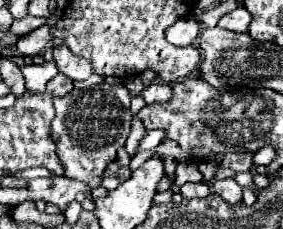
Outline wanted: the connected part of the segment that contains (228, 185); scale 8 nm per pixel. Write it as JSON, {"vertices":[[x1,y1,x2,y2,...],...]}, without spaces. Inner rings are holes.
{"vertices":[[226,178,226,180,216,182,214,188,212,188,212,192,218,194,218,196,222,196,228,204,236,204,236,202,242,200,242,186,236,184,234,178]]}

